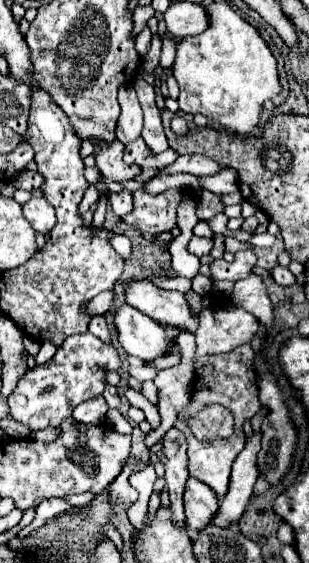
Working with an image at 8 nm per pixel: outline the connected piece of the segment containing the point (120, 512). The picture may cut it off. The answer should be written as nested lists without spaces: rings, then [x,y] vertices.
[[[135,464],[125,468],[107,488],[109,500],[111,500],[111,524],[119,530],[119,534],[121,534],[121,538],[125,538],[125,542],[133,534],[133,524],[127,518],[127,510],[137,502],[137,496],[139,496],[137,490],[131,488],[127,482],[127,478],[133,470],[135,470]]]

